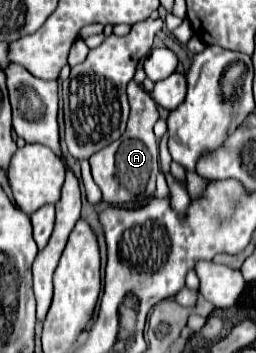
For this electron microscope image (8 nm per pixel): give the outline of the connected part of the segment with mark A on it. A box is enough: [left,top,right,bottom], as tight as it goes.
[89,81,161,209]

